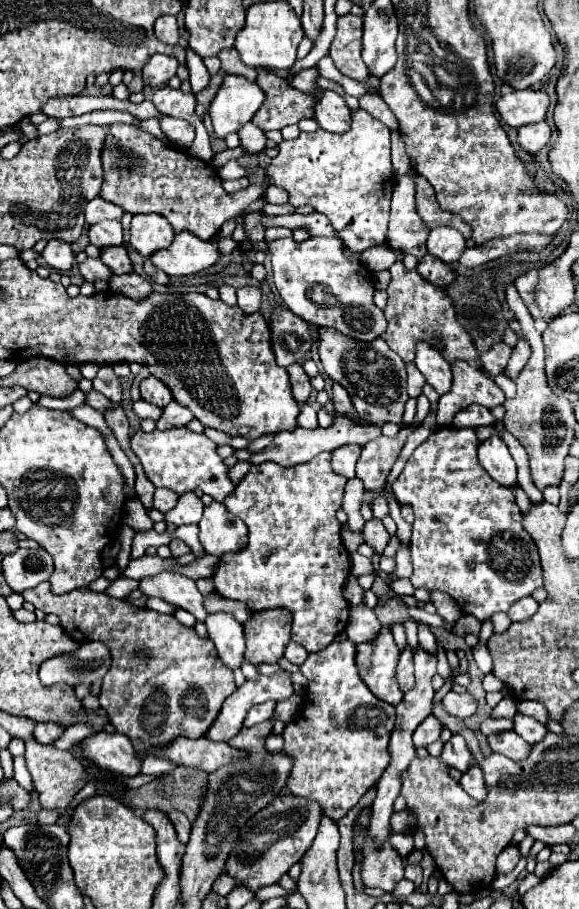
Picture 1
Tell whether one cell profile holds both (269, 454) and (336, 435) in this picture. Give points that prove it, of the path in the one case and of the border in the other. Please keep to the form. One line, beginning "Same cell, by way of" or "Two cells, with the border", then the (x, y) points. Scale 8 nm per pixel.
Same cell, by way of (287, 447)

